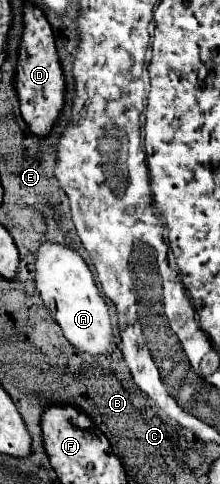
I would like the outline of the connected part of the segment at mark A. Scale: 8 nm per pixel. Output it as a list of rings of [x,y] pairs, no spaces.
[[[42,244],[34,262],[34,282],[46,309],[64,330],[66,340],[92,356],[104,354],[112,342],[108,304],[102,300],[88,264],[78,252],[62,244]]]

